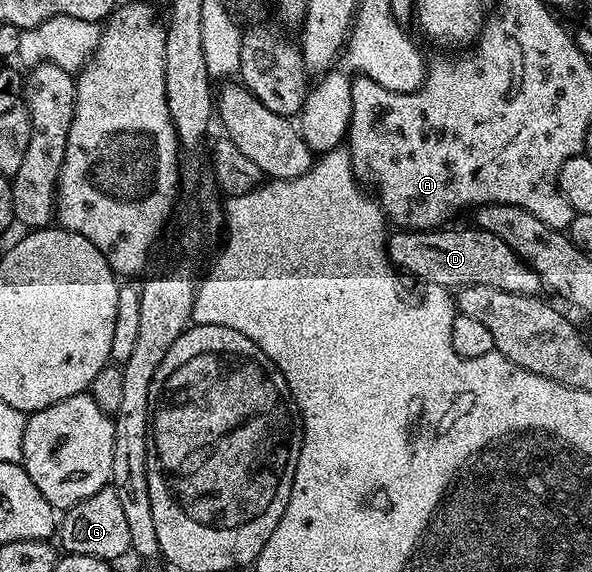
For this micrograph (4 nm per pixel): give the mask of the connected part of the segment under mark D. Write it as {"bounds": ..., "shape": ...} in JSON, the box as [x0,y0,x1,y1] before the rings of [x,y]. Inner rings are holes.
{"bounds":[385,227,543,297],"shape":[[[442,227],[440,229],[415,229],[412,231],[393,231],[388,234],[385,250],[394,270],[406,269],[413,277],[418,277],[425,285],[442,285],[444,289],[456,291],[465,288],[466,285],[482,285],[483,287],[495,287],[499,291],[511,291],[515,295],[529,295],[536,297],[542,292],[543,286],[539,275],[526,261],[499,235],[495,235],[486,229],[470,227],[470,229],[449,229],[453,227]]]}

